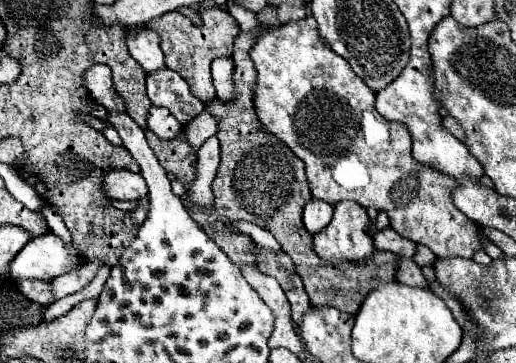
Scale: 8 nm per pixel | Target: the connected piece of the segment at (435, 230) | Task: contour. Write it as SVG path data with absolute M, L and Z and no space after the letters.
M308 16L280 28L262 30L250 50L250 58L258 70L258 86L254 92L258 118L266 130L290 146L290 150L306 164L312 198L324 200L332 206L342 200L352 200L362 208L376 208L378 212L388 214L390 226L400 236L428 246L438 258L472 258L472 254L482 248L478 226L452 204L452 178L438 174L438 170L430 170L430 166L414 162L408 130L402 124L388 122L378 114L374 106L374 92L366 88L344 58L336 56L320 40L318 26L314 18Z

